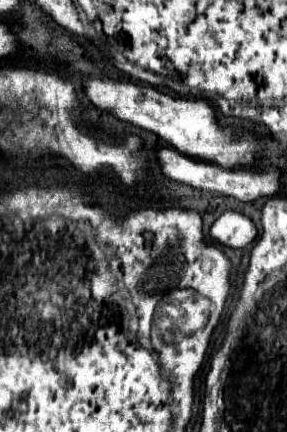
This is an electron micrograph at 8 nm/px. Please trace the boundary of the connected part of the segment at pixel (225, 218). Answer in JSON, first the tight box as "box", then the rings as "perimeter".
{"box":[210,212,256,248],"perimeter":[[[224,212],[210,228],[210,238],[228,248],[244,248],[256,238],[250,218],[238,212]]]}

